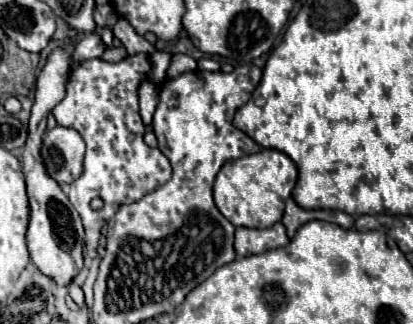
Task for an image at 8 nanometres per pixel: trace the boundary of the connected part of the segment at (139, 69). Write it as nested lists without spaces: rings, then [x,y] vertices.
[[[137,53],[131,57],[125,57],[119,63],[107,63],[103,59],[89,59],[83,61],[75,73],[71,75],[67,83],[67,97],[55,105],[53,115],[59,125],[67,125],[71,129],[77,129],[87,145],[85,159],[83,159],[83,173],[79,179],[75,179],[69,185],[69,201],[71,205],[79,211],[85,227],[85,251],[89,257],[97,257],[97,247],[99,247],[99,237],[101,237],[101,227],[113,215],[119,211],[121,205],[129,205],[151,193],[153,189],[161,187],[171,179],[171,163],[169,159],[159,151],[151,149],[145,145],[143,135],[145,135],[145,125],[139,115],[139,97],[137,89],[139,85],[149,77],[151,71],[151,61],[149,55]]]

